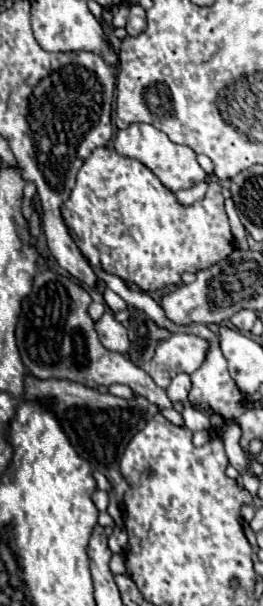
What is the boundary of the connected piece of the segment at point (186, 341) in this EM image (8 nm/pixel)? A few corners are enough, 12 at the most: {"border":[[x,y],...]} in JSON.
{"border":[[196,335],[160,339],[148,374],[162,389],[194,373],[208,343]]}

